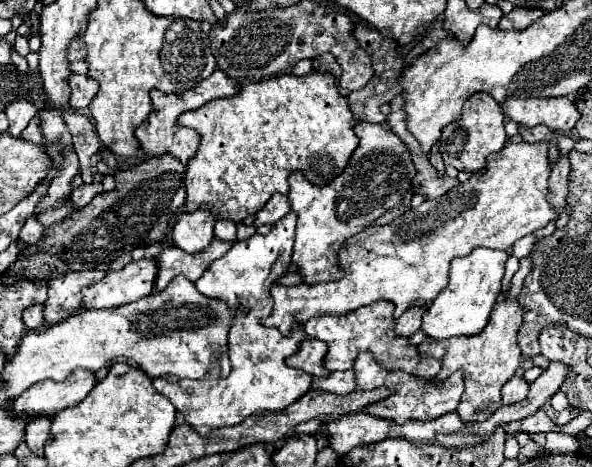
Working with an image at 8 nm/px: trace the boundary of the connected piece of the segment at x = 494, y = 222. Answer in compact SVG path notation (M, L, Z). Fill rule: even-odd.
M506 143L502 151L488 157L486 169L472 173L468 181L456 185L448 195L442 195L432 201L424 201L420 207L412 207L406 215L400 215L390 225L366 227L362 233L352 237L338 255L340 267L346 271L344 279L336 283L316 283L316 285L298 285L284 287L276 285L272 289L274 309L272 315L262 323L268 327L276 327L282 335L290 335L292 323L304 323L314 315L346 315L360 307L358 303L374 303L380 299L394 301L396 311L394 319L398 319L414 301L424 299L426 303L434 301L438 293L448 283L448 267L454 257L468 255L476 245L488 249L510 249L524 235L534 233L536 229L546 227L548 223L558 219L558 211L548 201L548 177L552 171L548 159L548 143Z

